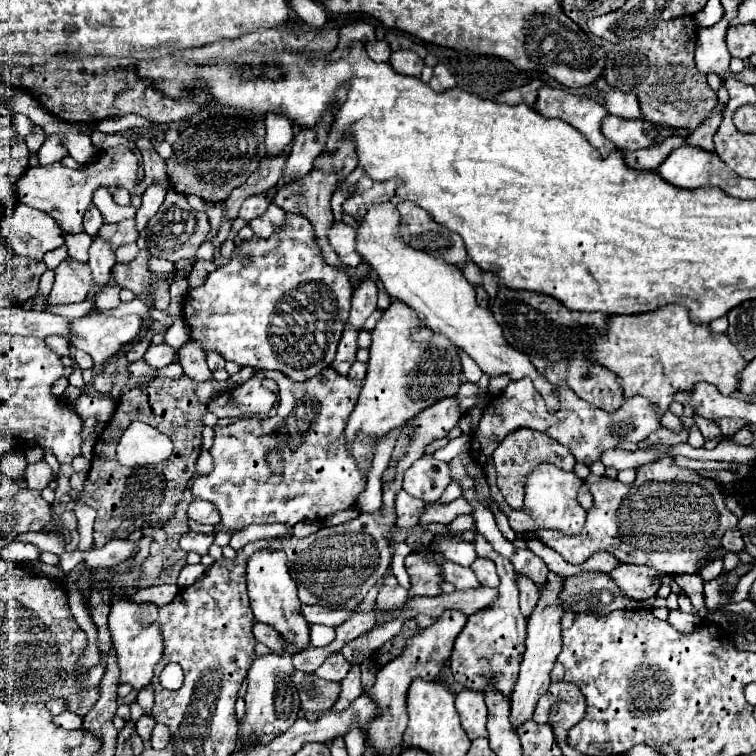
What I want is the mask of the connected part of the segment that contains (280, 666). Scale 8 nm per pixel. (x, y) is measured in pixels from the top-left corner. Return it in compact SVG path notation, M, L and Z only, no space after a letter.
M280 636L280 642L284 644L284 652L276 654L276 652L268 652L264 656L256 656L256 660L252 662L246 682L248 682L248 692L244 696L246 700L246 716L244 716L244 724L240 726L242 738L244 738L244 746L248 746L248 736L256 734L258 742L270 742L274 736L286 732L292 722L300 716L300 700L298 700L298 690L294 688L292 682L292 674L296 672L292 658L298 652L296 646L292 646L284 636Z

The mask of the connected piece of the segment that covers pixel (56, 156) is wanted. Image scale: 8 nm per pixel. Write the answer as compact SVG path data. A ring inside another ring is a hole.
M48 134L48 138L44 140L44 144L36 152L36 156L38 156L40 164L46 166L50 162L56 162L56 160L62 160L64 156L68 156L68 150L58 134Z

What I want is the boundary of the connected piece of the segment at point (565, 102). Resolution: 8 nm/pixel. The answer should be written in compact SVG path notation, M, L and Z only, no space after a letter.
M542 86L538 92L538 112L550 118L562 118L580 130L586 140L598 148L600 156L606 158L610 152L618 150L604 134L602 120L610 114L602 104L588 96L576 96L560 88Z

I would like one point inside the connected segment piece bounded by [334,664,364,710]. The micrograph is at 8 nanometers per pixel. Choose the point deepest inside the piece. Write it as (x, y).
(351, 687)

